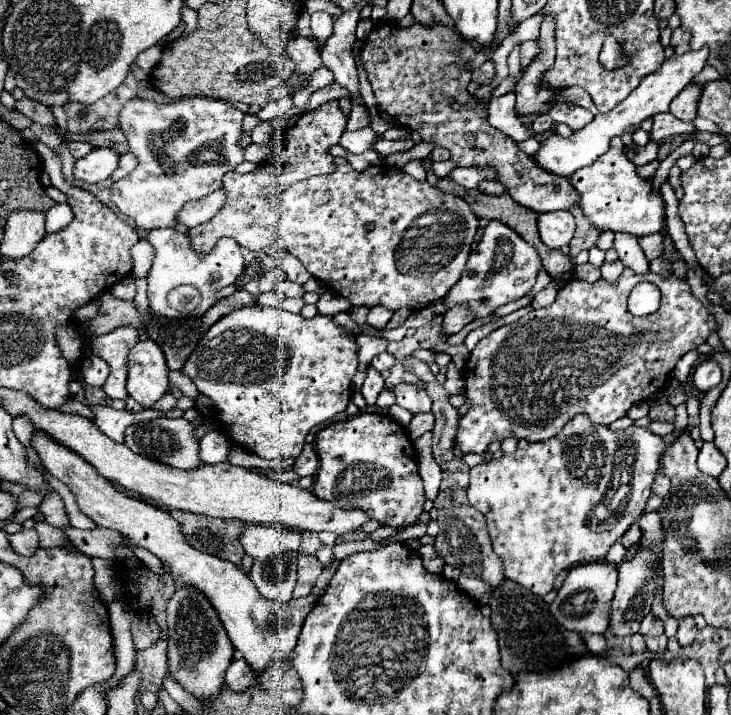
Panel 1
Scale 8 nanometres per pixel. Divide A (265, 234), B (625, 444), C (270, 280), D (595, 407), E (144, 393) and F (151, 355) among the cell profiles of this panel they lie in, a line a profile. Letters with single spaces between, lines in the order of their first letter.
A
B
C
D
E F

